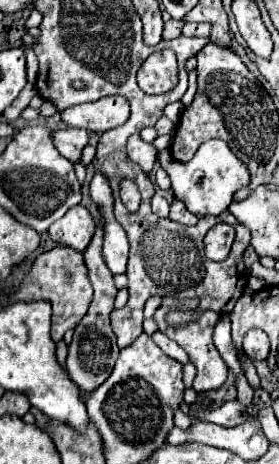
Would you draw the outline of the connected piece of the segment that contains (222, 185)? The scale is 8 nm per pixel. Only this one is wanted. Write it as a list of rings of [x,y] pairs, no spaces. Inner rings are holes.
[[[221,139],[205,141],[197,149],[193,159],[187,161],[187,163],[171,161],[167,149],[159,151],[159,163],[161,163],[161,167],[167,171],[167,175],[171,179],[171,187],[175,191],[175,197],[179,201],[183,201],[185,207],[191,213],[195,213],[197,217],[223,213],[231,205],[235,191],[239,191],[241,187],[249,185],[249,171],[247,171],[247,167],[235,157],[235,153]]]

